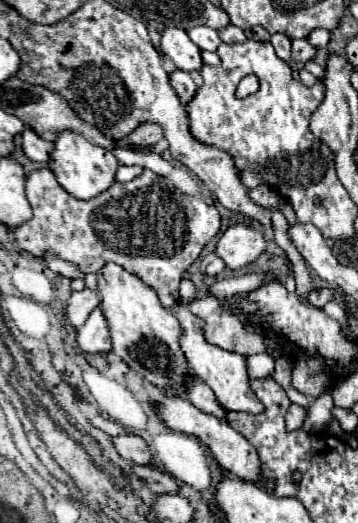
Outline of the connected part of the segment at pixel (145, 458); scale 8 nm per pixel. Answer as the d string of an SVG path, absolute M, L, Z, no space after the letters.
M124 435L124 437L114 437L112 439L116 451L132 461L134 465L152 465L152 453L146 445L146 441L138 435Z

